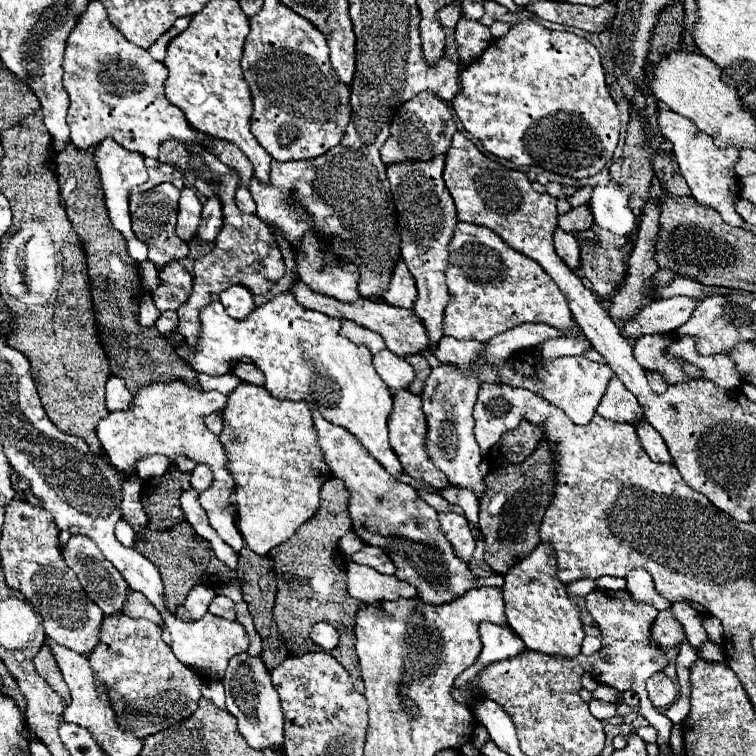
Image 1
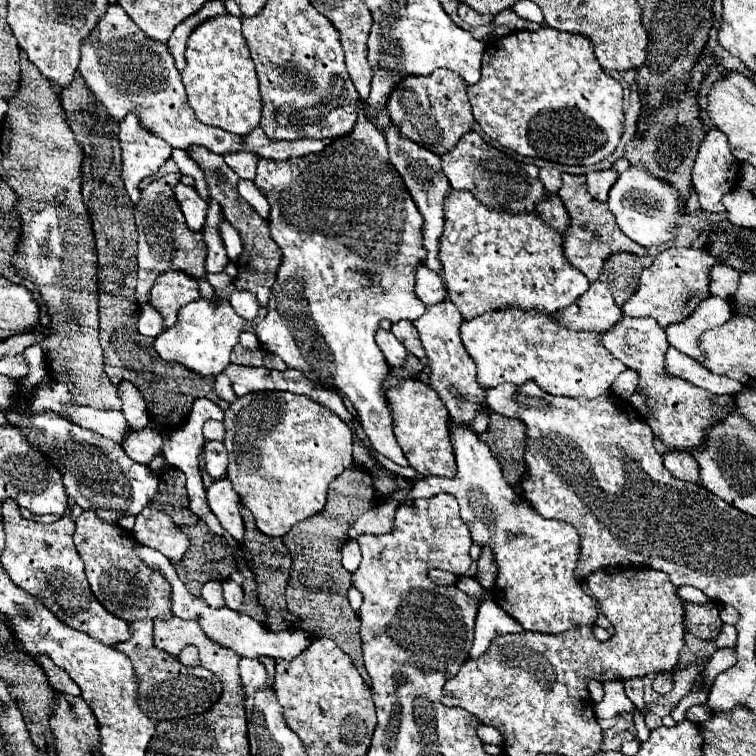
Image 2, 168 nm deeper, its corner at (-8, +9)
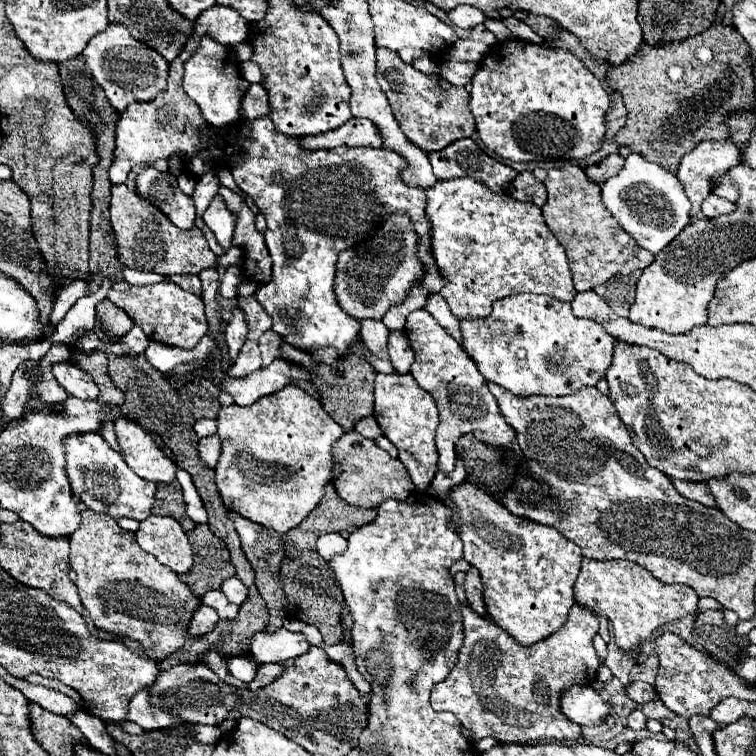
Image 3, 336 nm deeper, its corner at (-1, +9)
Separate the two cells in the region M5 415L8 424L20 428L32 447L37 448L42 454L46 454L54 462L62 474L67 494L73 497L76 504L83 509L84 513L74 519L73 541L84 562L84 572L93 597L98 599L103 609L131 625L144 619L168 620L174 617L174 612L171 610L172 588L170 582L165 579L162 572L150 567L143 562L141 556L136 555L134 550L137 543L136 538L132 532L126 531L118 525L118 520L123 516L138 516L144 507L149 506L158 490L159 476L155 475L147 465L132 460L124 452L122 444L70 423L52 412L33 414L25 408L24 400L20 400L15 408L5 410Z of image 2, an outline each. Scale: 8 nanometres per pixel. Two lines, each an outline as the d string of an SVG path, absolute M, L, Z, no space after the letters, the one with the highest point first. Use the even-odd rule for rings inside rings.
M24 400L13 409L5 410L8 424L21 429L32 447L51 459L61 472L64 488L83 511L94 511L107 523L118 524L123 516L138 516L159 487L159 476L141 463L132 460L122 444L102 437L70 423L70 421L46 412L33 414L25 408Z
M84 511L75 520L73 541L84 562L84 572L92 590L106 612L134 625L144 619L168 620L174 617L171 610L172 588L162 572L143 562L134 550L136 538L120 525L107 523L94 511Z

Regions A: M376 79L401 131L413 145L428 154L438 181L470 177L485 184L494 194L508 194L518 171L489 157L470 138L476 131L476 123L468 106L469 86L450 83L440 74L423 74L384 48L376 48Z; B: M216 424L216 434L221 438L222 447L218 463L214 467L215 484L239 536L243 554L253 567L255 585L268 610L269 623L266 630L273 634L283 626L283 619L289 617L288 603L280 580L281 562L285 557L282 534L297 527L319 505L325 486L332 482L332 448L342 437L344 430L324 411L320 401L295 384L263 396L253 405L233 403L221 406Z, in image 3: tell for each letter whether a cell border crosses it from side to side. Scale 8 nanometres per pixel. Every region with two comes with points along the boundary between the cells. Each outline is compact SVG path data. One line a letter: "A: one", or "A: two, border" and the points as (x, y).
A: two, border (469, 138), (459, 138), (428, 154)
B: two, border (228, 510), (235, 510), (253, 522), (281, 534)

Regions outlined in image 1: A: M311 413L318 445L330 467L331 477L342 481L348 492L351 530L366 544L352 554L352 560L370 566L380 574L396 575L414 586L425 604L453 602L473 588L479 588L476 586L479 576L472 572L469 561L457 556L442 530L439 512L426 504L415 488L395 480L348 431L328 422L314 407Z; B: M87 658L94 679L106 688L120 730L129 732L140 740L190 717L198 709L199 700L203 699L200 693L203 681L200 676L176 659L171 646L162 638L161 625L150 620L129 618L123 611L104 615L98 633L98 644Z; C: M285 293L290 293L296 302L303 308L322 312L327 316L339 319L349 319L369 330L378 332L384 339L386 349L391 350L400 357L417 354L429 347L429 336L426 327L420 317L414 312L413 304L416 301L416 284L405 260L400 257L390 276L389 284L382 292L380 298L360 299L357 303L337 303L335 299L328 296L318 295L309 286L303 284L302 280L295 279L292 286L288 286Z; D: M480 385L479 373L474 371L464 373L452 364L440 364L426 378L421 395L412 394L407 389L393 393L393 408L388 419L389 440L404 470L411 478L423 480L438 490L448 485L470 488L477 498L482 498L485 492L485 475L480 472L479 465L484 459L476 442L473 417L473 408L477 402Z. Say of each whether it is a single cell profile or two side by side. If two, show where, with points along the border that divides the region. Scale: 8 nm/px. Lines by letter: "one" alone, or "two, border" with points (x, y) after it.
A: two, border (366, 545), (377, 545), (395, 565), (395, 574)
B: one
C: two, border (379, 298), (392, 305), (412, 308)
D: two, border (421, 395), (420, 408), (426, 425), (424, 449), (449, 484)

